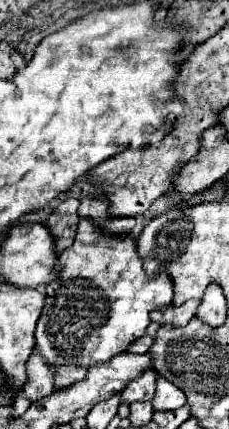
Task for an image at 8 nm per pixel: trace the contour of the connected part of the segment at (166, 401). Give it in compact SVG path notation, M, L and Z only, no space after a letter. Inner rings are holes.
M158 377L158 387L152 403L154 403L154 411L172 411L186 405L186 395L164 377Z

